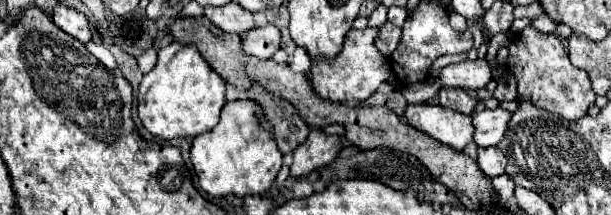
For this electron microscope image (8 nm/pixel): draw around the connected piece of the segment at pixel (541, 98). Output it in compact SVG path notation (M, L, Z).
M531 26L519 32L509 44L507 70L517 78L517 90L521 100L533 102L549 112L557 112L567 120L577 120L587 114L587 108L595 102L595 92L591 88L585 70L571 66L563 42L555 34L543 34Z

